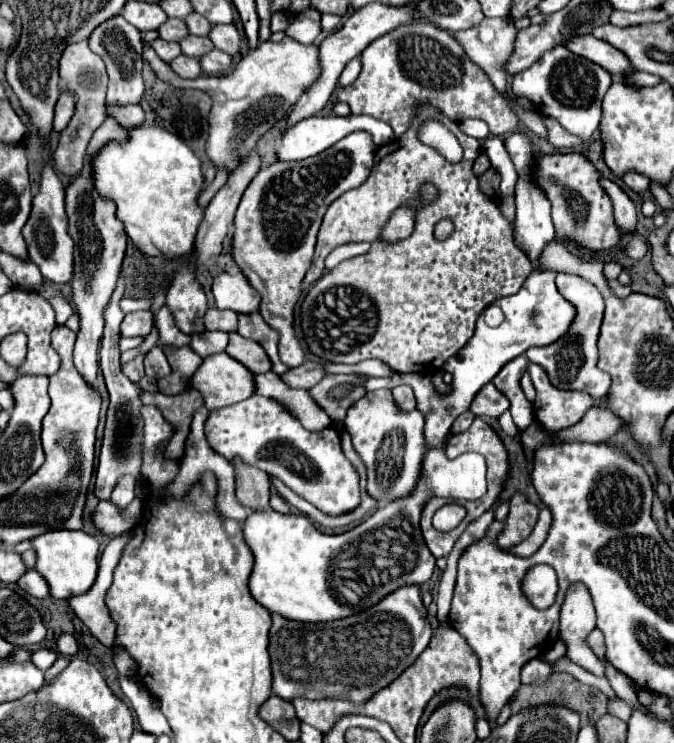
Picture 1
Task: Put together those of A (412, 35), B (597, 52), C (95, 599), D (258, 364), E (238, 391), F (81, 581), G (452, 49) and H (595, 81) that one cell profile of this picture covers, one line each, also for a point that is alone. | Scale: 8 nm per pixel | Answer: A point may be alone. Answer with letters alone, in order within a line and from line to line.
A G
B
C
D
E
F
H

